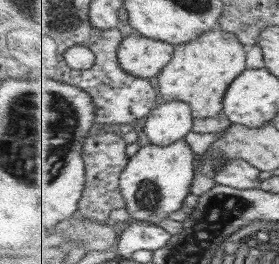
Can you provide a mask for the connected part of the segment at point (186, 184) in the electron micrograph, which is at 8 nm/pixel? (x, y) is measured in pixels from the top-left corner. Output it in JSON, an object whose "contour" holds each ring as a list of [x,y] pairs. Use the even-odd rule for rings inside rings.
{"contour":[[[184,138],[165,147],[147,144],[130,157],[120,185],[131,221],[158,226],[161,221],[183,209],[195,181],[195,154]]]}

